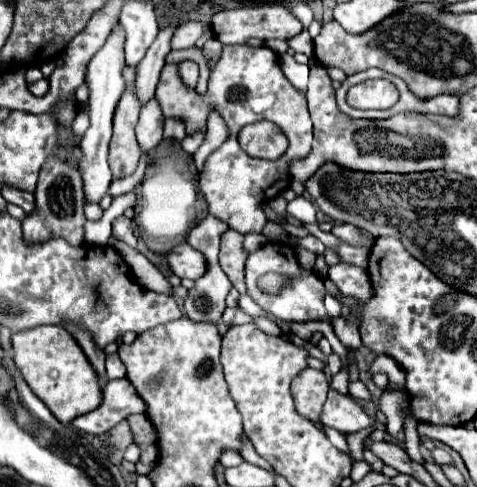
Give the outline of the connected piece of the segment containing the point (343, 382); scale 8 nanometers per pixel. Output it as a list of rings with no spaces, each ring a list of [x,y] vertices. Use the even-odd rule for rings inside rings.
[[[343,367],[343,369],[331,379],[331,387],[337,389],[339,393],[347,393],[347,385],[349,385],[349,367]]]

